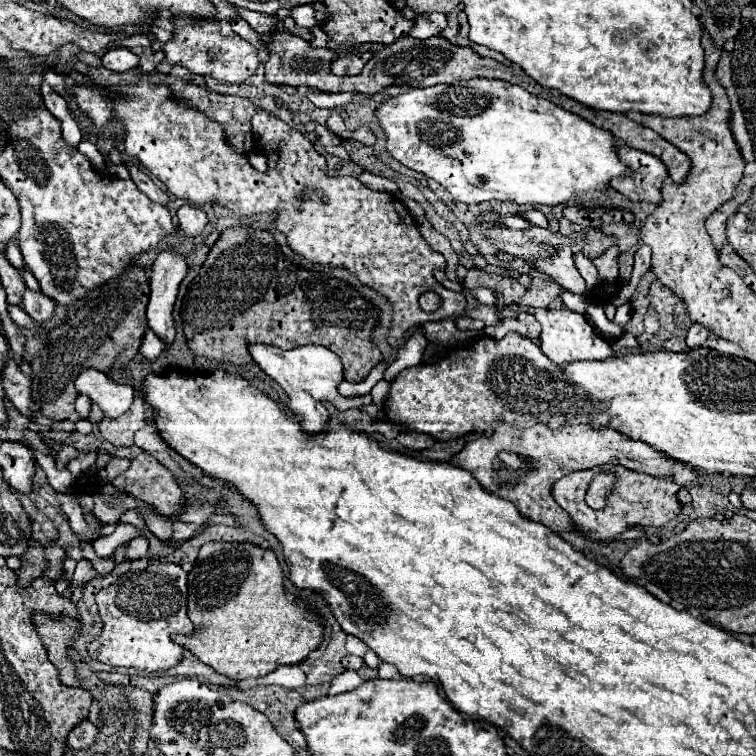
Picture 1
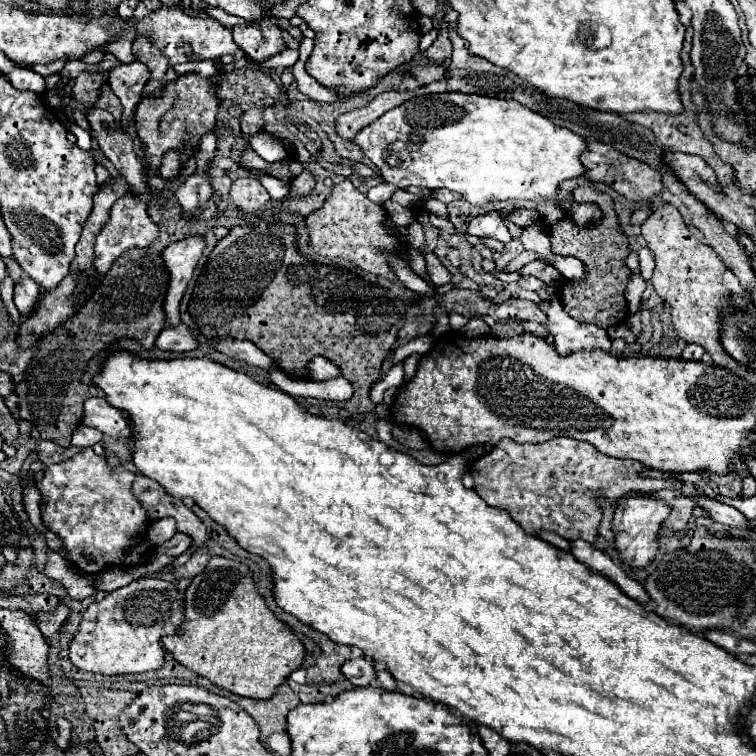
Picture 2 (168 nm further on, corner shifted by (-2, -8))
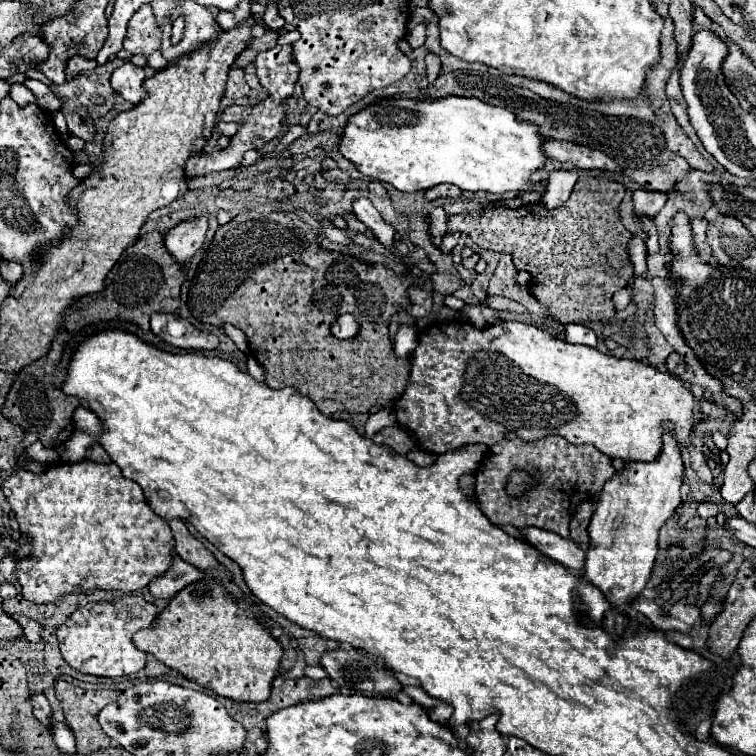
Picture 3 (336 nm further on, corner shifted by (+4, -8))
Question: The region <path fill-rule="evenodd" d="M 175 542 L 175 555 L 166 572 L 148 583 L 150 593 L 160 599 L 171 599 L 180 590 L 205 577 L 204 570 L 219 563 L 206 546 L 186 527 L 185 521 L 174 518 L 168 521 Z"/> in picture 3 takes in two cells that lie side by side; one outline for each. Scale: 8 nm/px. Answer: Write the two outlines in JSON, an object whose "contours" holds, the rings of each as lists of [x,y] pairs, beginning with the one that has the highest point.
{"contours":[[[[174,518],[168,523],[175,542],[175,553],[179,558],[203,571],[219,564],[206,546],[190,534],[185,521]]],[[[175,554],[166,572],[150,580],[147,586],[153,596],[169,600],[188,584],[192,584],[192,582],[196,582],[202,577],[205,577],[203,570],[187,564]]]]}

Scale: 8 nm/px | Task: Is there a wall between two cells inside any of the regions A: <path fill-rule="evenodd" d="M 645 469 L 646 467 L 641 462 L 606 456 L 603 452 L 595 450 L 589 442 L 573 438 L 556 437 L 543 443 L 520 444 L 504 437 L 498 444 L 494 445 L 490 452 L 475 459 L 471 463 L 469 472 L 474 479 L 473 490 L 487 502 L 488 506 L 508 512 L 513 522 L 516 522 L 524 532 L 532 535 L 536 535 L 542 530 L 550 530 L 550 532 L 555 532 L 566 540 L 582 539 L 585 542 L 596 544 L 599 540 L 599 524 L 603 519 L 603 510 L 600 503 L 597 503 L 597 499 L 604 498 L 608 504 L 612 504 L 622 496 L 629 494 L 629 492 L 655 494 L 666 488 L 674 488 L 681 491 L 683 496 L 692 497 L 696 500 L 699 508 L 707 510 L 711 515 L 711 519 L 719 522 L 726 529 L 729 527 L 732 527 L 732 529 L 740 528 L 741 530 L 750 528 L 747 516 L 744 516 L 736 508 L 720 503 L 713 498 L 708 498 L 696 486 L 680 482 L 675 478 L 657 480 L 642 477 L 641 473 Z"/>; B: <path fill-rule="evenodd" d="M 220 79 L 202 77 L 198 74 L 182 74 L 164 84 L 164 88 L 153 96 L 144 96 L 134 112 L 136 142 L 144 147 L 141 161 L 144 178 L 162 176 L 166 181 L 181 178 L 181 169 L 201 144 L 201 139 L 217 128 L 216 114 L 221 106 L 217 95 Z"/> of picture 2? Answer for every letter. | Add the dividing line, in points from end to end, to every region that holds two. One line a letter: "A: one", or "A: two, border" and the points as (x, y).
A: one
B: two, border (181, 168), (178, 153), (174, 149), (170, 149), (162, 157), (158, 171), (159, 174)

